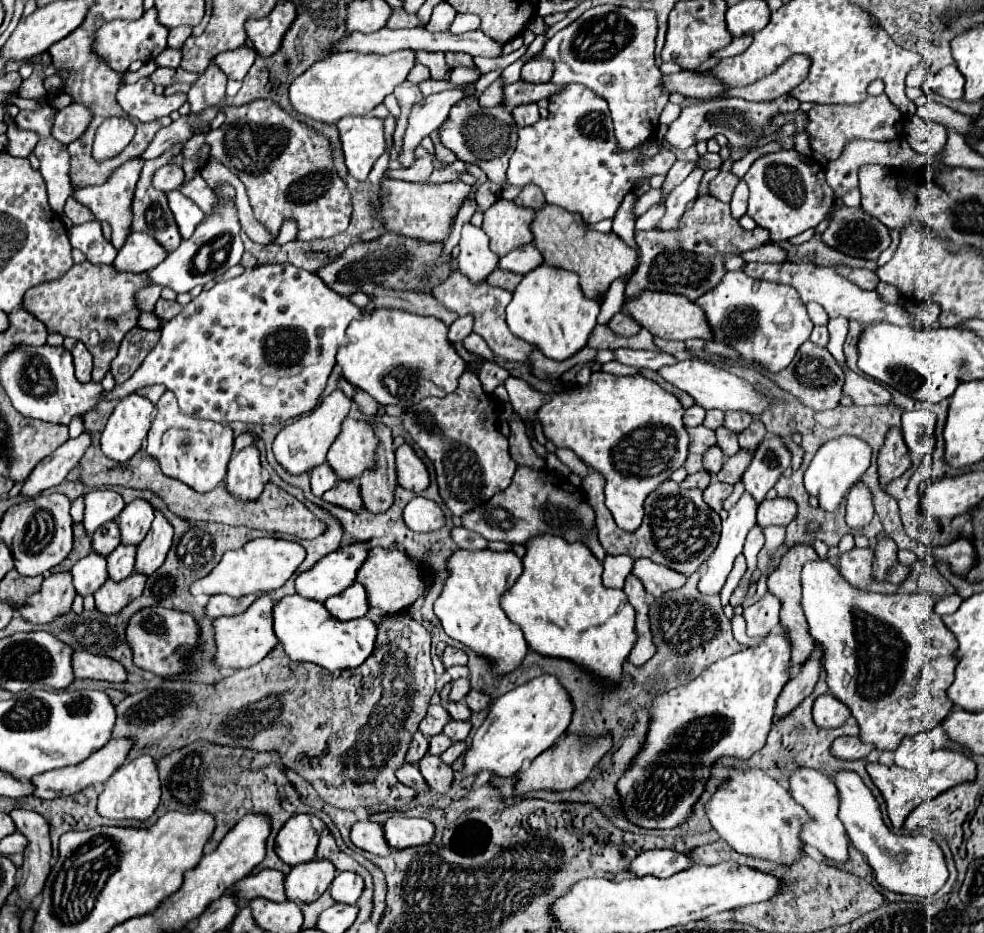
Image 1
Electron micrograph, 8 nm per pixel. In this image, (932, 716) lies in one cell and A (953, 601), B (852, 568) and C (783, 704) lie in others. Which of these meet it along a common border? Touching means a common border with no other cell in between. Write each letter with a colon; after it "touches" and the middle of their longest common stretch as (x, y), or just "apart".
A: touches (935, 610)
B: touches (863, 590)
C: touches (819, 657)

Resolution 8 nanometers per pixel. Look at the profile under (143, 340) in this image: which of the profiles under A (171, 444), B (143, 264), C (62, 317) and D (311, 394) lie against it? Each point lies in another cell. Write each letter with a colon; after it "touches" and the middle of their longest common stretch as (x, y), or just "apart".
A: apart
B: apart
C: touches (118, 348)
D: touches (141, 362)

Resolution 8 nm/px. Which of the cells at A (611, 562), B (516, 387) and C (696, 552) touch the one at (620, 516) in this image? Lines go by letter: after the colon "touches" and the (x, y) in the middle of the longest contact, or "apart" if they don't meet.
A: apart
B: touches (542, 405)
C: touches (610, 511)

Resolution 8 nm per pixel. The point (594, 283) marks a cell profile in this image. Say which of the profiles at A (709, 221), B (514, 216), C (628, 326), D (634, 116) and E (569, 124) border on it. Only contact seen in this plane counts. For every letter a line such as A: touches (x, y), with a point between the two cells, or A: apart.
A: touches (636, 267)
B: touches (531, 224)
C: apart
D: apart
E: touches (569, 211)

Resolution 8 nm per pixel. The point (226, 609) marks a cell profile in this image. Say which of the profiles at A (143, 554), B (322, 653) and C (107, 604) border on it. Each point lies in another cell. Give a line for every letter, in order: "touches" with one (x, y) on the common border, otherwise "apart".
A: apart
B: apart
C: apart

